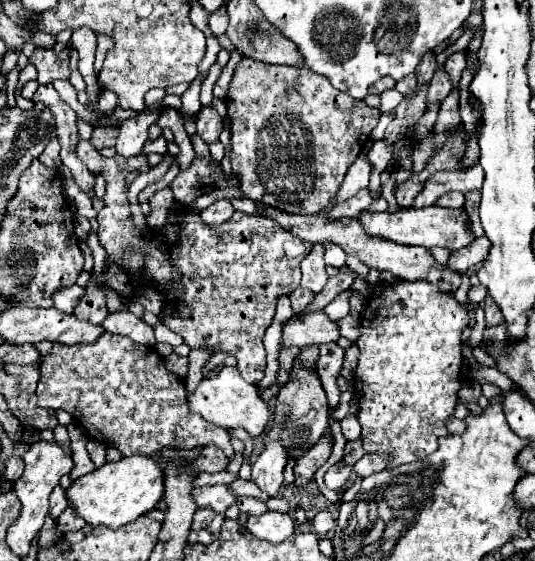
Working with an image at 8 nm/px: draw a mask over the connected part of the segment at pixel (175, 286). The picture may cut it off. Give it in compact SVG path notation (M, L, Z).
M80 140L76 152L78 152L80 160L90 168L90 172L94 172L94 176L104 174L104 178L106 178L104 208L102 208L102 212L98 212L98 224L100 224L98 238L106 250L106 264L104 264L102 280L96 282L92 278L86 284L86 294L80 300L80 304L76 306L74 314L78 314L78 318L100 324L108 316L106 294L102 290L104 286L114 290L120 298L128 298L128 292L118 290L122 288L125 290L125 284L130 283L136 288L140 288L140 286L154 288L166 300L166 304L162 306L162 312L158 314L158 318L164 326L168 326L172 332L180 334L190 348L212 348L216 352L228 352L230 356L236 358L236 366L238 366L238 372L242 374L242 378L250 384L258 384L264 378L264 370L266 370L266 350L262 344L264 332L274 320L278 298L282 294L292 294L300 286L300 262L308 256L308 252L312 250L312 244L298 240L296 236L286 232L280 224L274 224L274 220L270 220L270 218L246 216L244 212L238 212L238 210L226 224L222 224L218 228L206 228L206 224L202 224L202 220L198 220L198 218L184 220L186 216L200 214L200 208L196 208L196 206L182 208L182 204L178 204L178 202L168 208L168 222L164 224L164 228L158 230L158 228L150 228L146 224L140 230L132 222L126 176L130 172L138 172L138 174L148 172L152 166L148 164L146 156L144 154L132 156L130 160L122 160L120 156L104 158L88 140Z

